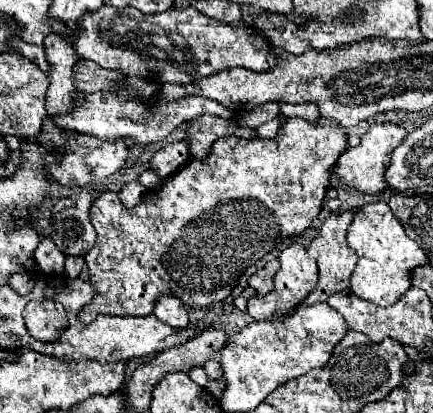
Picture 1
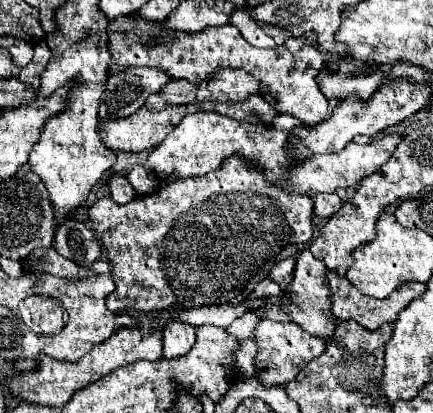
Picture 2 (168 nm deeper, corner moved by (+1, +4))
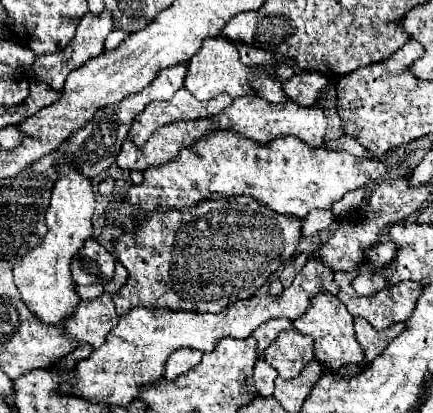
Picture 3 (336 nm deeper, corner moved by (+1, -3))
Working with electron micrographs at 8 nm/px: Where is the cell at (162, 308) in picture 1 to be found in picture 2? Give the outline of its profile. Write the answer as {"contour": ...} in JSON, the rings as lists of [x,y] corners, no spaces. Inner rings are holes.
{"contour":[[[168,319],[162,333],[164,333],[164,357],[166,359],[186,355],[196,341],[194,327],[182,321]]]}

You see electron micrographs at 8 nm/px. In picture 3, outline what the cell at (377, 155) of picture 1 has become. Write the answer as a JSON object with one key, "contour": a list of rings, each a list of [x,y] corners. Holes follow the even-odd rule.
{"contour":[[[212,132],[194,144],[192,150],[180,152],[176,160],[160,168],[144,172],[144,182],[132,186],[120,206],[106,210],[106,220],[126,234],[134,234],[138,220],[168,208],[196,206],[212,194],[222,196],[252,196],[276,214],[296,216],[304,220],[316,208],[328,210],[346,192],[380,182],[388,172],[382,160],[356,158],[338,150],[314,150],[296,136],[282,136],[266,146],[260,146],[236,132]]]}

